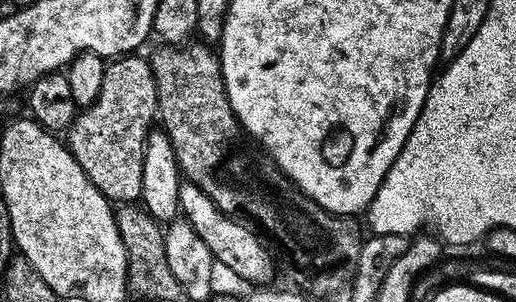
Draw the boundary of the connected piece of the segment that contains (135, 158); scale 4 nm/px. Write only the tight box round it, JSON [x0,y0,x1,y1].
[65,54,159,206]

